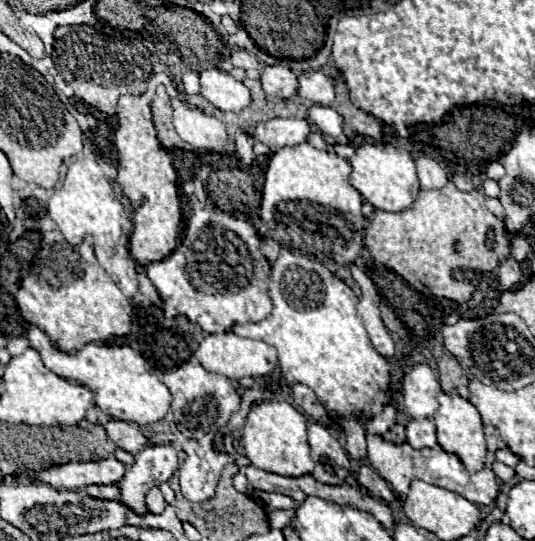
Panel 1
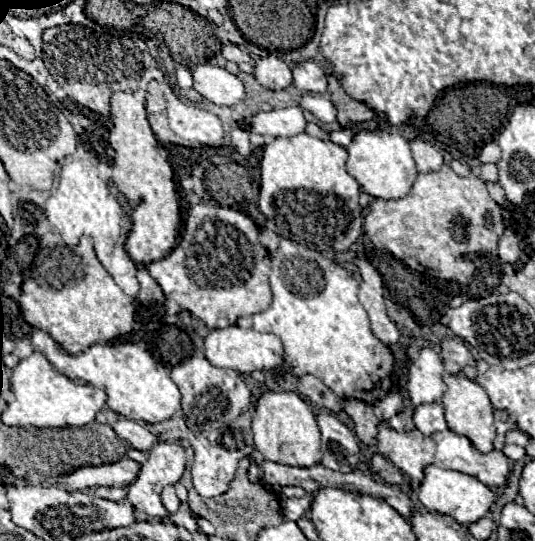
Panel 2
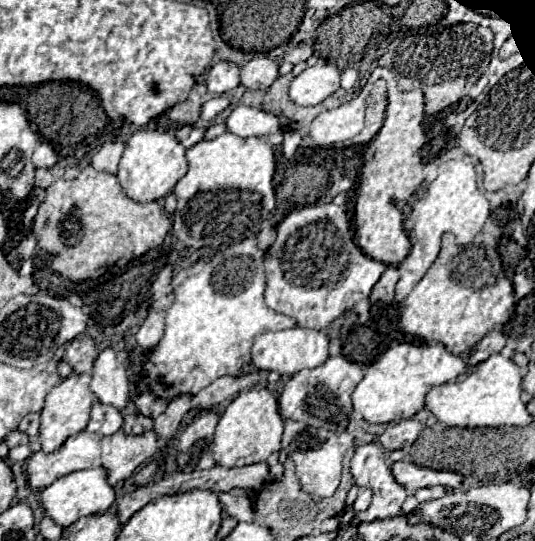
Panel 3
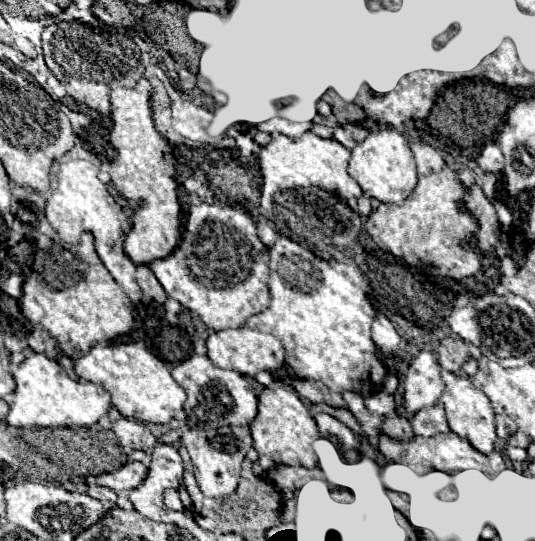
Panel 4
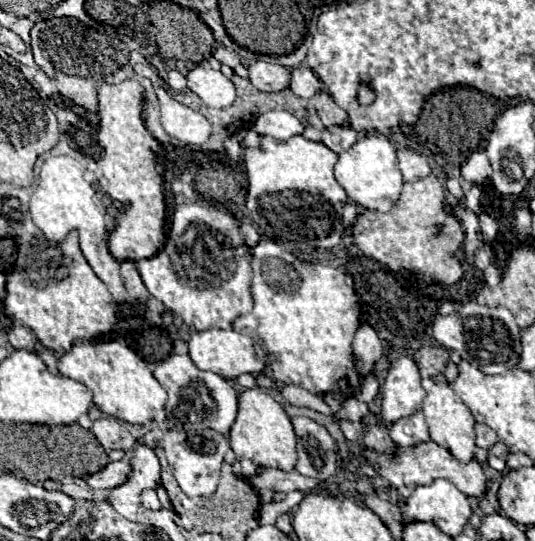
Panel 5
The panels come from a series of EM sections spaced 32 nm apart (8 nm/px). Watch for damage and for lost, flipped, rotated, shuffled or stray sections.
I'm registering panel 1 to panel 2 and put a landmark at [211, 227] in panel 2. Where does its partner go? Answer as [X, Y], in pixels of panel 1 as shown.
[212, 233]

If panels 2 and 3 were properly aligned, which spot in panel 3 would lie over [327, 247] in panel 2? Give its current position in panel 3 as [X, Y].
[207, 247]

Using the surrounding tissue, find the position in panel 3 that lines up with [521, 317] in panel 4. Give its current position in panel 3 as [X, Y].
[13, 317]

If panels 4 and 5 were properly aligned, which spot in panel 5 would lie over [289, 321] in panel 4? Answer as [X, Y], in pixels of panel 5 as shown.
[271, 324]

